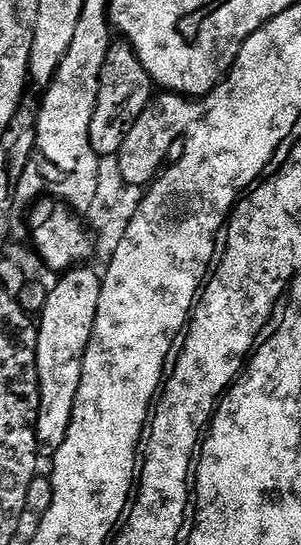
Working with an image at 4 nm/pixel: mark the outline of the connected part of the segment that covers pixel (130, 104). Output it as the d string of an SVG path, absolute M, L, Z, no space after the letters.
M128 41L110 42L107 49L107 61L103 61L101 84L97 94L95 113L91 117L91 133L93 148L97 156L116 156L121 150L124 139L131 132L136 119L147 109L155 95L155 84L152 77L143 67L132 44Z

